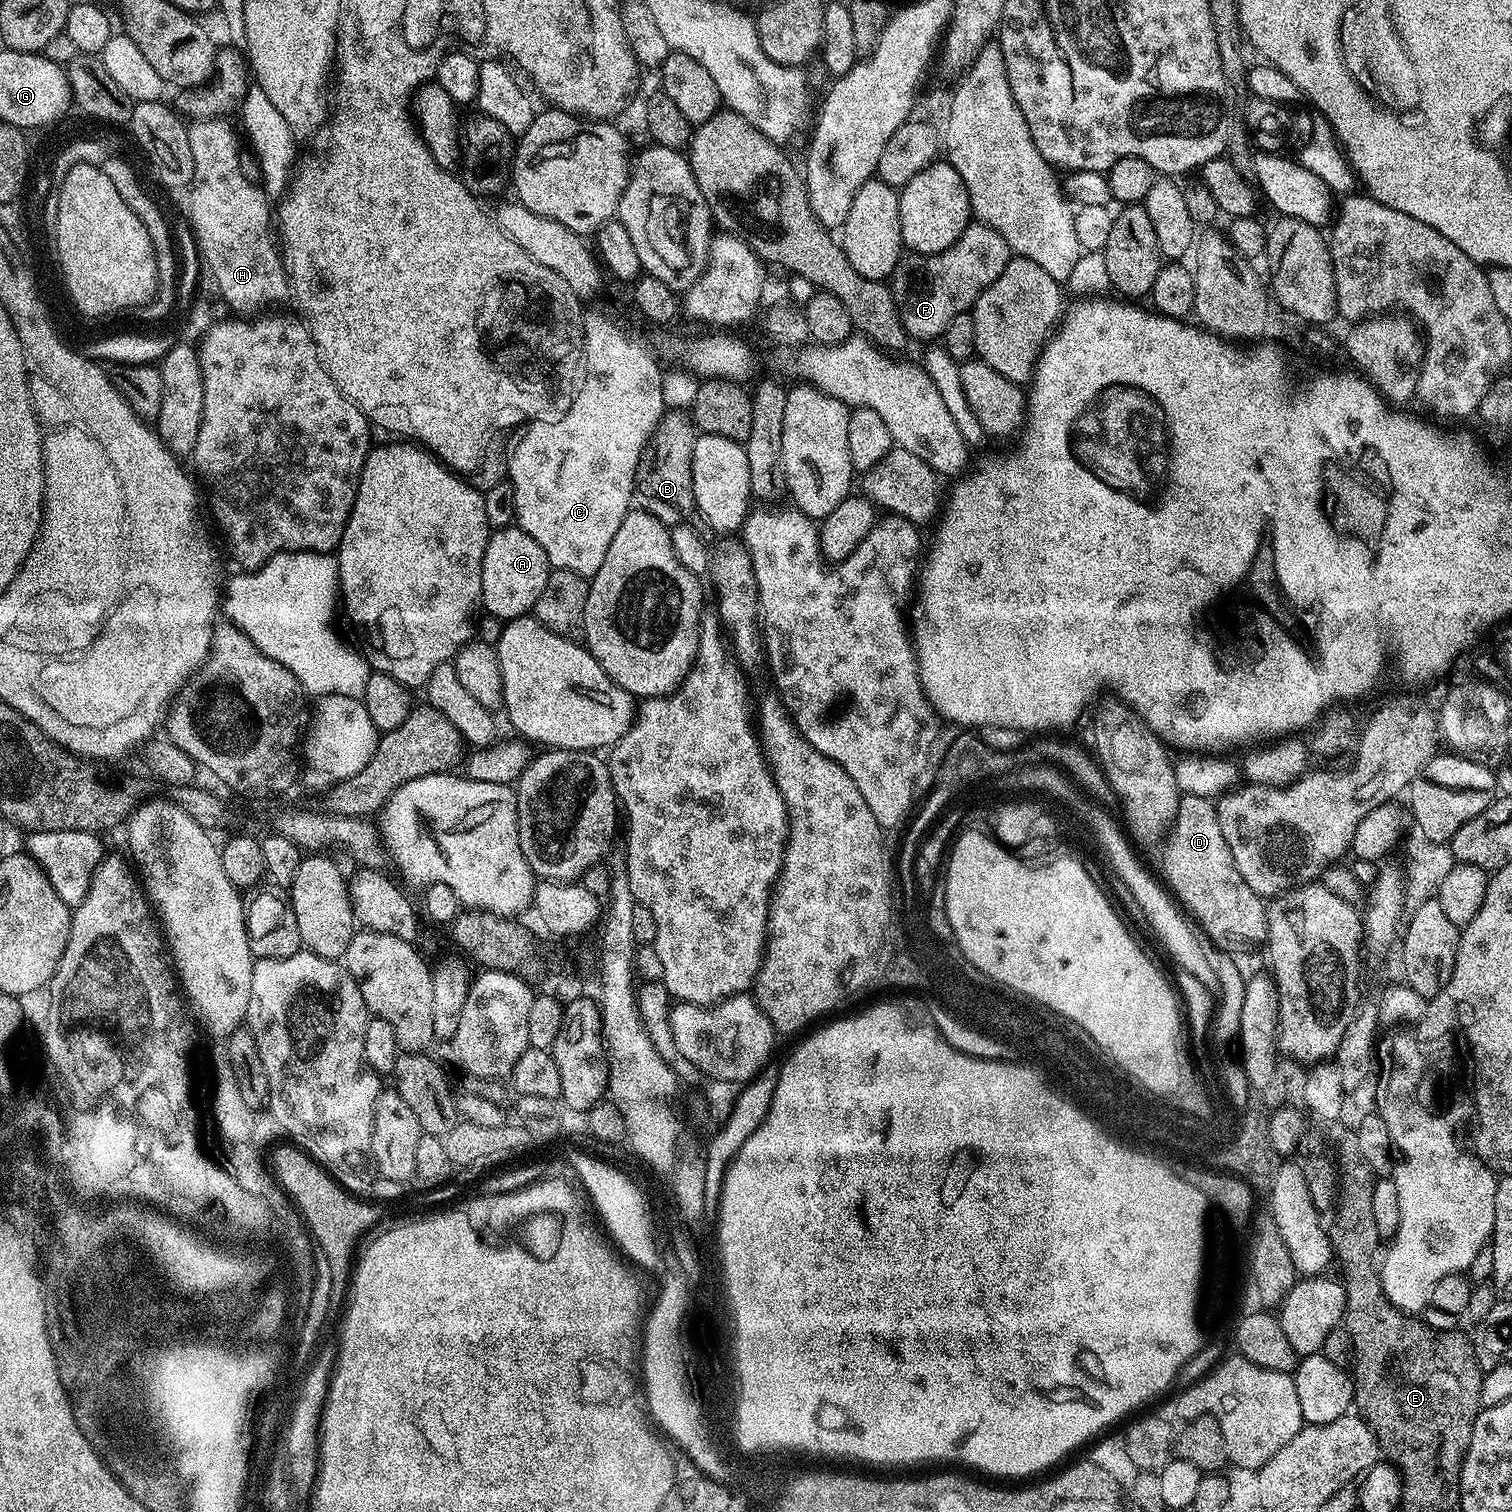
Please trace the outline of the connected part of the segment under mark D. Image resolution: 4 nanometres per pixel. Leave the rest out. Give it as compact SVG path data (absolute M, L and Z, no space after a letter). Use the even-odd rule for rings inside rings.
M1181 795L1176 820L1163 848L1163 883L1182 905L1183 911L1195 921L1199 931L1205 937L1209 936L1208 940L1213 945L1235 953L1259 949L1267 941L1268 910L1265 901L1254 894L1246 882L1242 882L1242 874L1238 874L1234 866L1230 846L1226 846L1226 838L1222 838L1222 826L1218 826L1216 806L1211 799Z

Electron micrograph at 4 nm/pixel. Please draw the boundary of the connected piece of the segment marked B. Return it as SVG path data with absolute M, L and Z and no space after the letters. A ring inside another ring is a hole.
M665 411L656 423L656 430L650 437L650 447L642 463L636 468L634 492L638 497L639 507L669 526L681 523L696 506L692 459L697 435L698 429L687 411Z

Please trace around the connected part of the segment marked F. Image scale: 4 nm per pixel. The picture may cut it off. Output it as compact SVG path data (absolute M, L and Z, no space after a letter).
M969 222L946 250L929 256L901 255L892 271L890 287L904 331L913 341L943 337L950 321L971 309L990 282L1006 270L1012 257L1011 249L997 230L979 222Z

